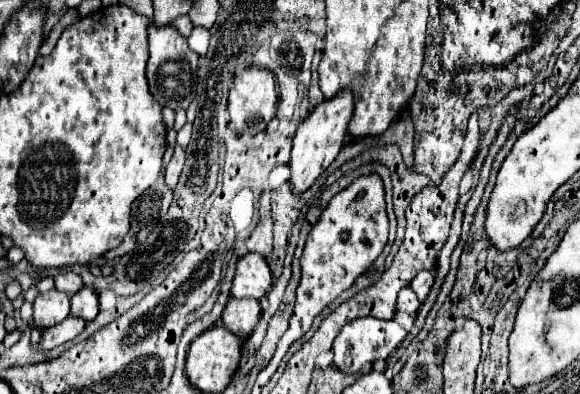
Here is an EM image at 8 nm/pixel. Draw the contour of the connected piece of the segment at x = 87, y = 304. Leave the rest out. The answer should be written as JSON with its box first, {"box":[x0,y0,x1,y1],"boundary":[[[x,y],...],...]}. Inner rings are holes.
{"box":[71,287,99,321],"boundary":[[[83,287],[71,297],[71,315],[81,317],[85,321],[93,321],[99,313],[99,299],[95,289]]]}

